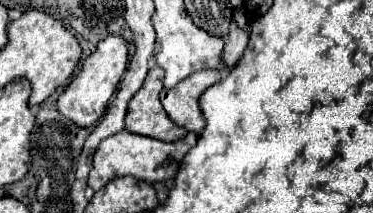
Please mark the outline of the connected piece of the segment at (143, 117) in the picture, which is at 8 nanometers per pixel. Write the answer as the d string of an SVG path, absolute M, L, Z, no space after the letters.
M153 67L147 73L141 89L129 103L125 129L131 133L141 133L145 137L171 143L185 137L187 131L169 119L159 101L159 93L163 89L163 75L165 71L161 67Z

